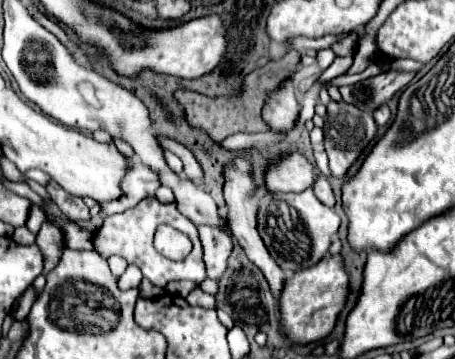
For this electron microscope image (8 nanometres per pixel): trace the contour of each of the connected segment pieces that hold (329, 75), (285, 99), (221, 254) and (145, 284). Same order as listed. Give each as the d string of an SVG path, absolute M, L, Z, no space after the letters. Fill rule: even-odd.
M353 56L336 57L332 64L321 74L317 83L322 83L343 75L351 66Z
M286 79L278 89L274 89L262 109L262 119L274 133L290 133L298 121L298 101L294 93L294 79Z
M204 225L198 227L198 233L204 247L206 273L212 281L220 281L220 277L228 269L228 257L232 253L232 239L226 233L220 233L220 229L204 229Z
M143 278L138 287L139 297L145 299L152 299L164 294L164 290L153 285L148 279Z

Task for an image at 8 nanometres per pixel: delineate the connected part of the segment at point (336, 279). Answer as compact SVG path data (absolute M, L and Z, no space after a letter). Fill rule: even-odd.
M332 255L328 259L322 259L314 267L294 273L294 277L286 281L286 287L278 305L280 331L294 343L322 341L332 333L338 321L338 315L346 305L348 293L350 293L350 277L344 267L344 259L340 255Z

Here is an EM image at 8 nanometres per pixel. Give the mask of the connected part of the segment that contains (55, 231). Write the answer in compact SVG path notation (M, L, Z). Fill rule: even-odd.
M44 221L42 229L40 229L38 237L36 237L36 245L40 247L40 251L44 255L44 271L42 271L42 275L48 275L58 265L62 249L64 249L62 231L54 223Z

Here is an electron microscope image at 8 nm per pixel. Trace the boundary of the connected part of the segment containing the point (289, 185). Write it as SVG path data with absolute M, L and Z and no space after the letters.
M290 153L270 165L266 173L266 185L270 191L300 193L314 185L316 167L300 153Z

